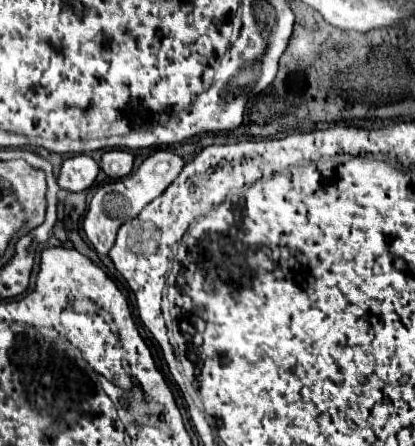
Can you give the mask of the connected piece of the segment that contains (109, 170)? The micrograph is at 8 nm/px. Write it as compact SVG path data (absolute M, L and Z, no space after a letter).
M108 150L102 154L100 166L110 178L124 178L134 168L134 154L126 150Z

